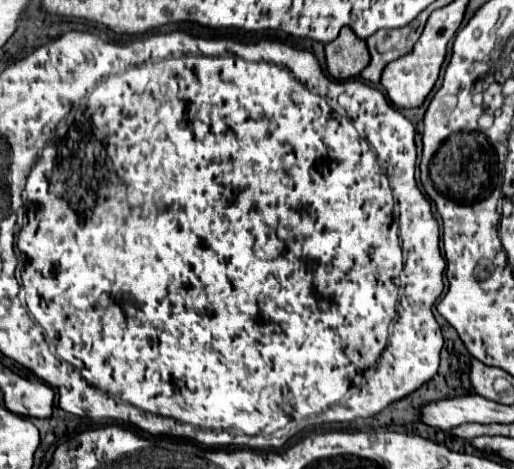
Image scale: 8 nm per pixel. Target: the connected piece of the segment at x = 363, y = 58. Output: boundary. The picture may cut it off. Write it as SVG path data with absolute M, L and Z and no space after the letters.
M343 27L338 37L326 44L325 59L328 74L333 79L359 77L361 69L369 65L369 53L363 39L359 39L349 27Z

